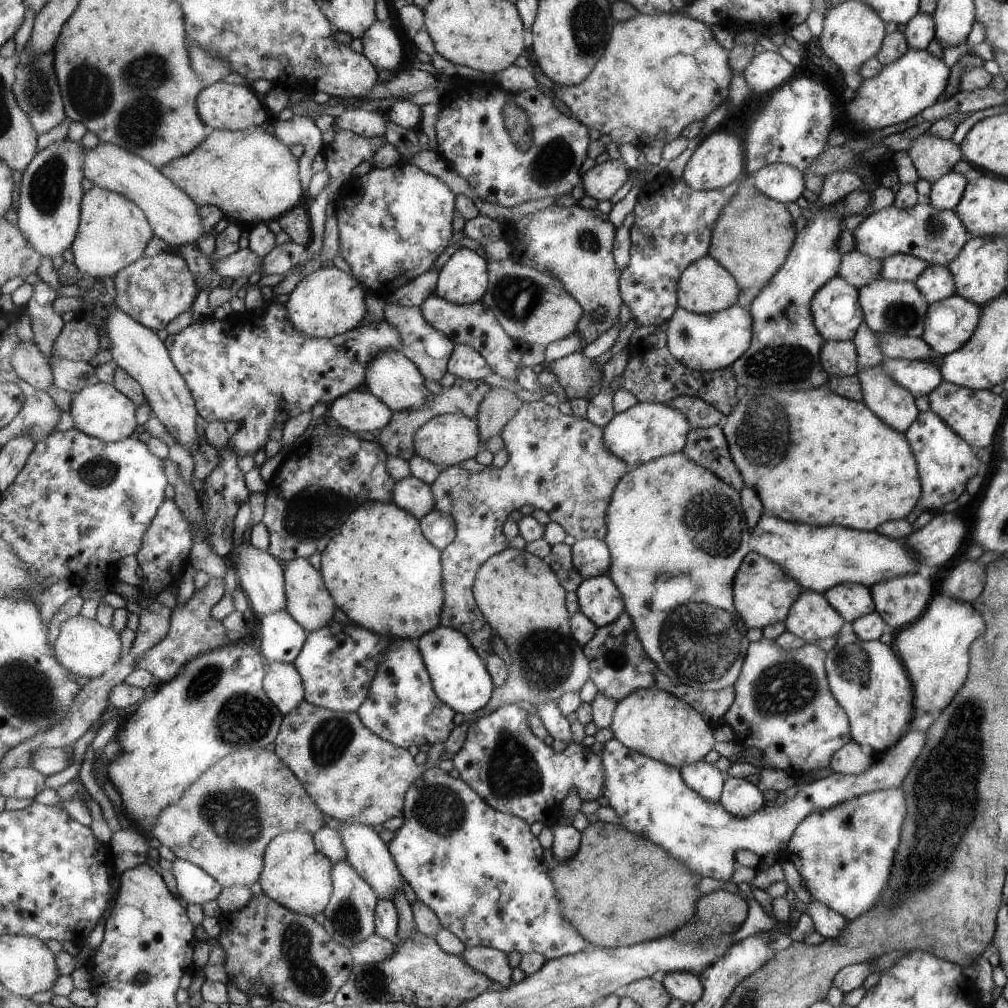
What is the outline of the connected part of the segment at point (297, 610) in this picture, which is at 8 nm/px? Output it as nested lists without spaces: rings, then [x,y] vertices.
[[[305,557],[296,558],[287,563],[285,569],[286,595],[288,598],[286,607],[289,612],[301,623],[301,626],[305,627],[309,634],[316,633],[327,625],[331,625],[338,606],[325,584],[321,570],[317,570]]]

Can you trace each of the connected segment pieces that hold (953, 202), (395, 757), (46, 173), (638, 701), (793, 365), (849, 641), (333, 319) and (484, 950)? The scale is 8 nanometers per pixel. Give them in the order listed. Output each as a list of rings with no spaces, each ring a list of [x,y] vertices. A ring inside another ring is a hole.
[[[952,170],[947,171],[930,184],[930,193],[926,200],[938,211],[954,210],[967,184],[968,178]]]
[[[306,700],[286,714],[276,738],[275,751],[304,783],[320,809],[339,822],[357,822],[370,827],[383,825],[403,813],[405,797],[427,770],[409,750],[381,738],[365,726],[358,712],[346,713],[320,707]]]
[[[64,138],[47,145],[23,171],[20,182],[17,224],[25,238],[44,256],[55,258],[76,241],[82,219],[85,148]]]
[[[654,688],[635,689],[620,700],[610,730],[625,746],[678,769],[705,758],[718,741],[712,726],[685,699]]]
[[[836,204],[825,209],[815,211],[805,227],[797,232],[796,242],[787,260],[777,269],[768,284],[755,293],[749,305],[752,315],[752,340],[748,349],[730,365],[738,385],[743,384],[749,388],[769,386],[770,389],[777,391],[802,391],[827,383],[829,374],[820,363],[820,349],[823,348],[825,338],[820,335],[812,321],[810,304],[817,289],[821,289],[832,277],[837,276],[840,270],[841,255],[837,252],[836,244],[838,234],[841,232],[841,221],[845,217],[840,214]]]
[[[845,628],[837,634],[835,645],[826,654],[824,666],[828,673],[828,687],[848,715],[852,740],[864,747],[870,747],[875,756],[885,753],[903,737],[903,734],[909,732],[911,684],[909,684],[901,664],[897,662],[897,658],[893,656],[893,652],[887,648],[885,643],[878,640],[859,640],[849,628]]]
[[[334,266],[324,267],[305,276],[287,300],[289,318],[297,330],[310,337],[329,337],[345,334],[363,324],[367,316],[367,288],[351,273]]]
[[[466,947],[463,956],[475,970],[489,975],[494,982],[499,982],[507,988],[514,983],[514,968],[511,968],[506,952],[491,947]]]

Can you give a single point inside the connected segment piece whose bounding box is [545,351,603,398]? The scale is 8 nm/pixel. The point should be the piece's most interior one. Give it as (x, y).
(577, 374)

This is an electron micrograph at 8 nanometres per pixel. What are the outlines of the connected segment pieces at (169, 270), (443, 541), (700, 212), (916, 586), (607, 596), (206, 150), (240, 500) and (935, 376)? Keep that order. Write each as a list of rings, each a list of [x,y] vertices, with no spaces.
[[[168,249],[154,257],[141,257],[115,277],[118,290],[116,306],[156,331],[167,328],[171,320],[191,309],[200,292],[187,261],[181,254]]]
[[[433,509],[425,518],[420,519],[425,536],[444,551],[453,544],[458,533],[458,524],[452,514]]]
[[[665,171],[652,181],[645,182],[639,195],[639,202],[634,208],[635,221],[631,226],[633,243],[629,264],[621,271],[620,276],[621,296],[625,304],[629,306],[637,326],[654,325],[659,327],[676,313],[677,307],[680,306],[678,294],[680,278],[689,265],[710,254],[715,226],[725,203],[731,198],[738,184],[739,182],[735,180],[724,189],[698,191],[691,188],[685,179],[676,179]]]
[[[919,573],[893,577],[868,589],[875,602],[875,612],[895,630],[917,620],[931,598],[931,586]]]
[[[610,573],[584,579],[576,591],[581,611],[598,627],[614,623],[626,611],[624,596]]]
[[[258,128],[244,131],[214,129],[195,150],[169,161],[160,169],[200,207],[205,205],[219,207],[229,221],[242,220],[251,226],[269,223],[287,214],[301,202],[303,191],[305,191],[303,182],[299,178],[299,160],[295,158],[289,145],[286,145],[277,136]]]
[[[231,446],[221,452],[222,463],[204,482],[204,498],[207,499],[207,503],[203,504],[203,508],[208,506],[205,514],[213,534],[213,537],[210,538],[210,543],[214,546],[214,551],[218,555],[228,559],[234,548],[232,520],[237,516],[237,512],[241,510],[241,506],[249,500],[252,492],[249,491],[247,484],[245,484],[245,473],[241,472],[241,468],[237,464],[237,453],[232,450]]]
[[[884,357],[880,367],[914,397],[928,395],[943,380],[936,363]]]

